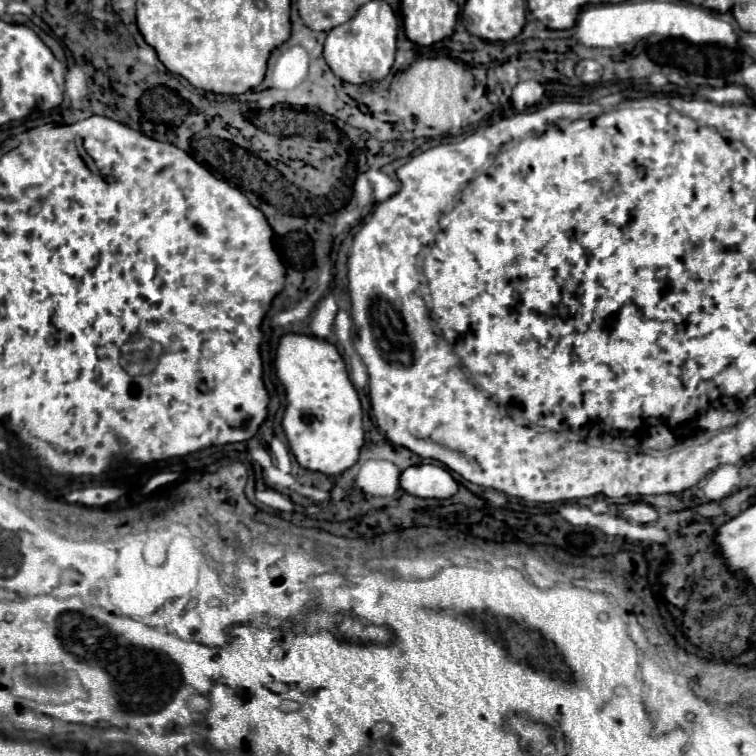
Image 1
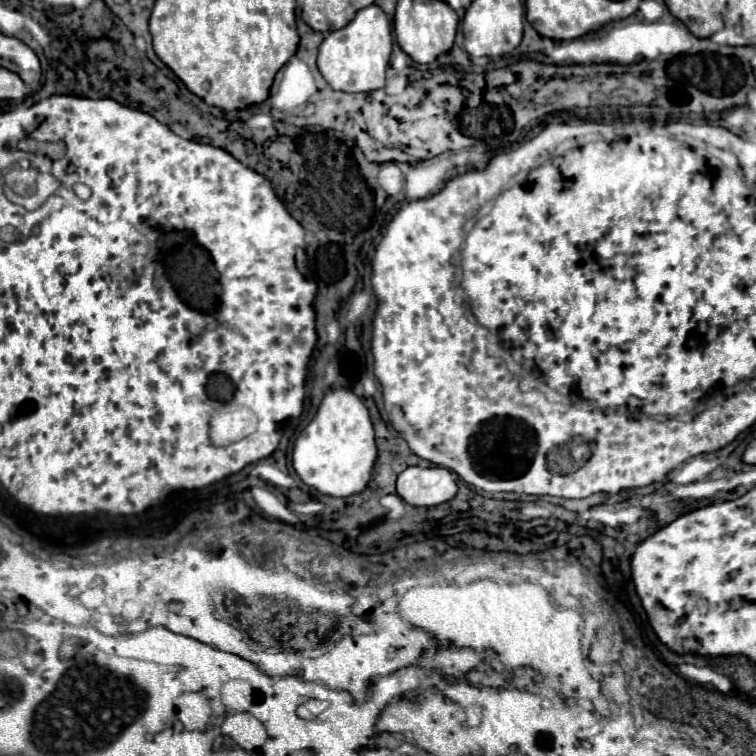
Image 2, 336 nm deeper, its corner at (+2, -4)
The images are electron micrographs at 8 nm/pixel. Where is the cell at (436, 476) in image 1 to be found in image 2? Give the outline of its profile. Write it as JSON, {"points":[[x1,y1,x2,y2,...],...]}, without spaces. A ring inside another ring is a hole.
{"points":[[410,466,400,472,396,482,398,496,410,506,438,506,452,500,458,492,456,476,440,466]]}

